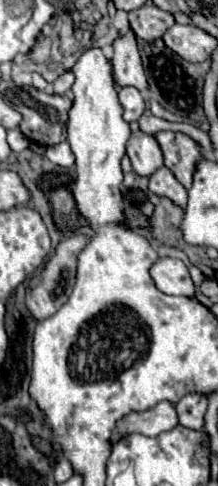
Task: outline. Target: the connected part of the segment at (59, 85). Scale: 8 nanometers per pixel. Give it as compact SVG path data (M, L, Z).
M66 71L64 75L60 75L56 81L54 81L54 93L56 95L66 95L68 91L70 91L70 87L72 87L72 83L74 83L74 75L72 75L72 71Z

